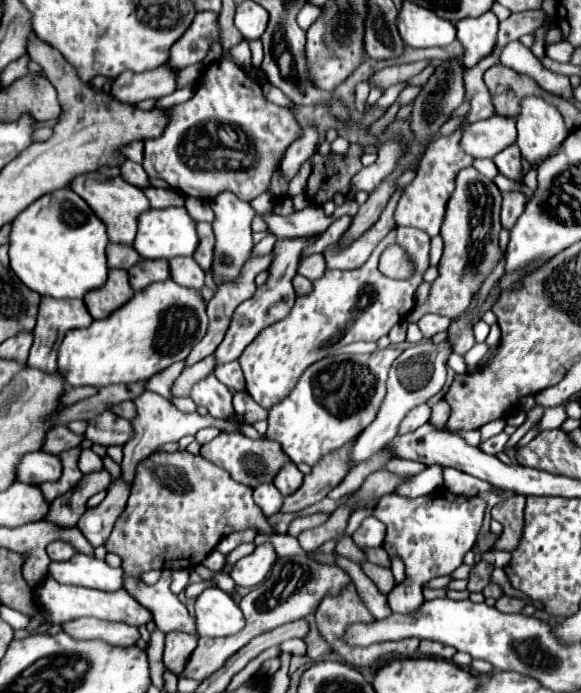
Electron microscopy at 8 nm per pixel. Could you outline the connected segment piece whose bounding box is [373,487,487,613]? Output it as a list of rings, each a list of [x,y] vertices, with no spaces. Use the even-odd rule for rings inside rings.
[[[443,487],[417,499],[397,493],[387,493],[379,499],[373,515],[387,527],[383,549],[389,559],[399,557],[405,565],[403,585],[389,593],[391,611],[415,611],[423,603],[423,585],[433,578],[450,575],[463,563],[463,555],[471,551],[483,525],[485,507],[487,503],[481,497],[461,497]]]

